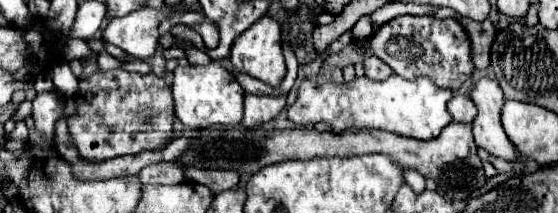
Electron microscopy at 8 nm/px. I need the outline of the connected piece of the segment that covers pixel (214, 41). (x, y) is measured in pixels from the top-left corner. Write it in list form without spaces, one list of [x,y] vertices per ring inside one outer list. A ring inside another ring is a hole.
[[[204,16],[199,23],[189,26],[194,31],[198,32],[209,49],[215,49],[219,44],[219,29],[218,23]]]

